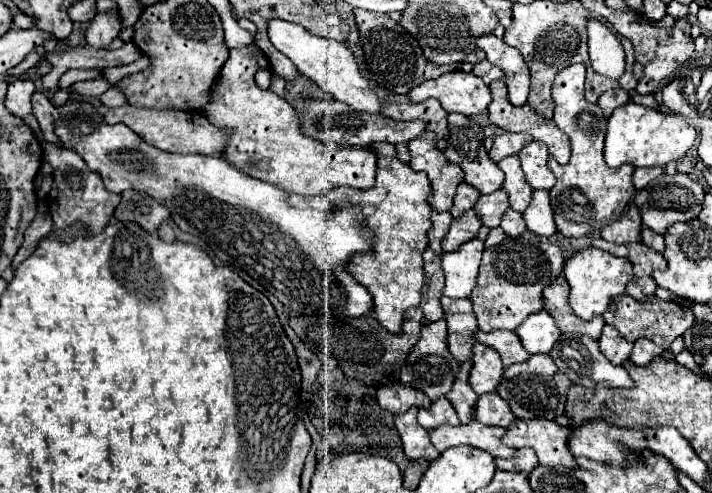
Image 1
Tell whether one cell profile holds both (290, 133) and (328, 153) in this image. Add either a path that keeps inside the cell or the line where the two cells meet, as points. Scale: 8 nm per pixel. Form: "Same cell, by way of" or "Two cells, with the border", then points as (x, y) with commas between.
Same cell, by way of (326, 161)

